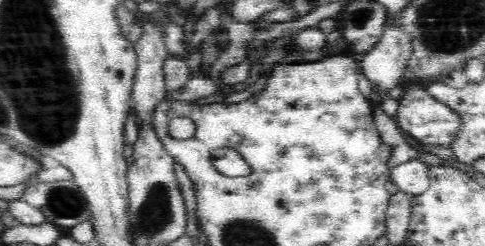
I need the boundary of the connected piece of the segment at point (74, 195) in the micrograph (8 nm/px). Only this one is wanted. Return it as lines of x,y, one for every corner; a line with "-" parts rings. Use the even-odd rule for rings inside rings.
61,180
53,183
27,186
22,200
38,208
45,216
47,222
53,223
63,230
80,223
85,223
87,220
91,219
91,208
89,207
89,203
87,203
83,192
77,187
74,180

